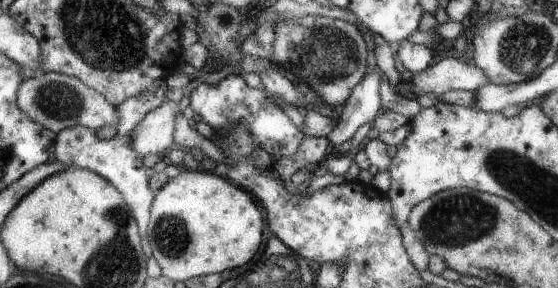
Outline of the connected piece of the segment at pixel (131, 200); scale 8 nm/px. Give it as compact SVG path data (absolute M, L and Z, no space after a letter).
M72 126L59 132L55 158L59 164L63 164L65 167L90 169L99 173L121 190L127 207L132 211L135 222L139 224L143 252L145 252L145 256L150 257L152 256L149 242L150 215L153 209L154 192L149 188L150 177L147 176L147 169L144 167L144 158L131 150L132 139L127 134L123 134L123 136L116 134L110 140L101 140L92 128Z

